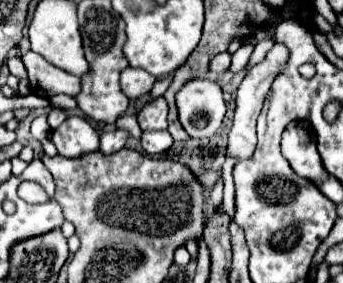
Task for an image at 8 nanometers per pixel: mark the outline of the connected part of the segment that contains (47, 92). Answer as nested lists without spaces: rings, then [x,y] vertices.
[[[28,51],[22,55],[22,61],[28,71],[30,89],[38,97],[50,99],[58,93],[66,93],[66,95],[74,97],[80,91],[80,77],[66,73],[60,67],[48,63],[42,55]]]

